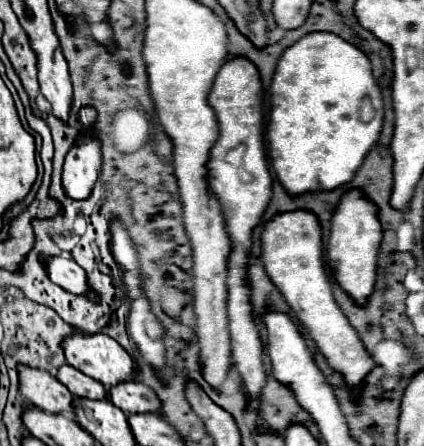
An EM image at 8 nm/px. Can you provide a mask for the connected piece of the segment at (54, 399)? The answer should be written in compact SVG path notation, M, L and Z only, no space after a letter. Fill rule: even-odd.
M17 364L19 394L49 414L73 412L71 392L47 370Z

